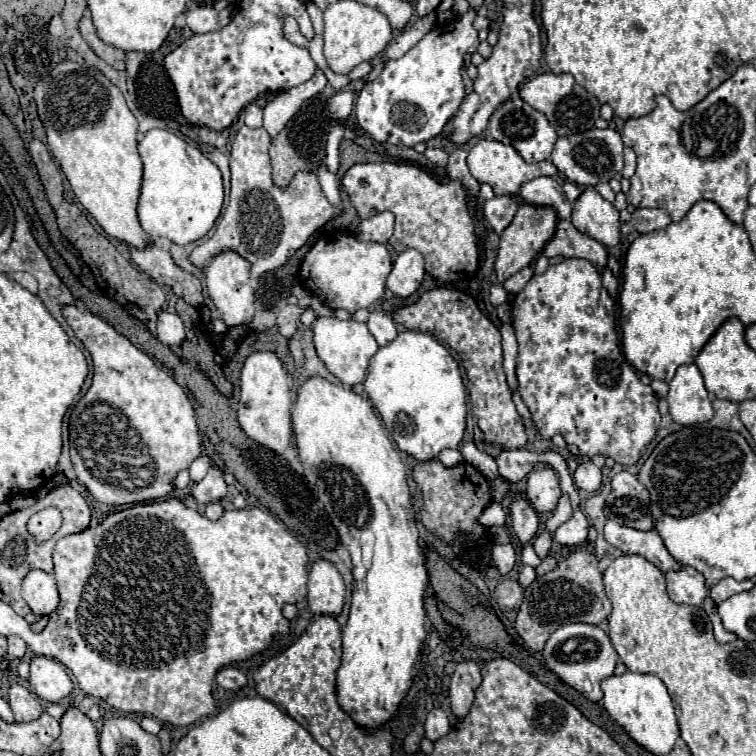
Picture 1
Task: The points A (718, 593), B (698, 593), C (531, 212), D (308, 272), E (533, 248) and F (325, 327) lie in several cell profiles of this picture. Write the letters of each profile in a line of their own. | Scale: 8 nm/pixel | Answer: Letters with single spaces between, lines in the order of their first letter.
A
B
C E
D
F

